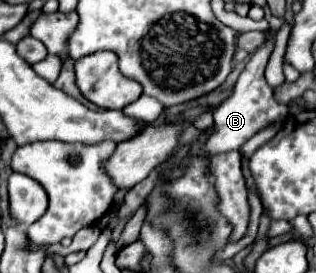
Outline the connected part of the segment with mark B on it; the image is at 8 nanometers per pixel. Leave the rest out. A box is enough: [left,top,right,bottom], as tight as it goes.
[205,30,289,156]

